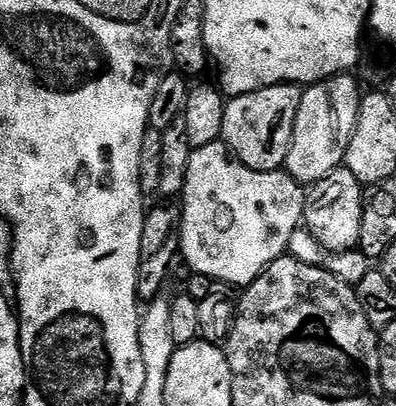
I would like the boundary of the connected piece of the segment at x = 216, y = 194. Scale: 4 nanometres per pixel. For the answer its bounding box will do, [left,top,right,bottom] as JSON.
[180,143,306,285]

